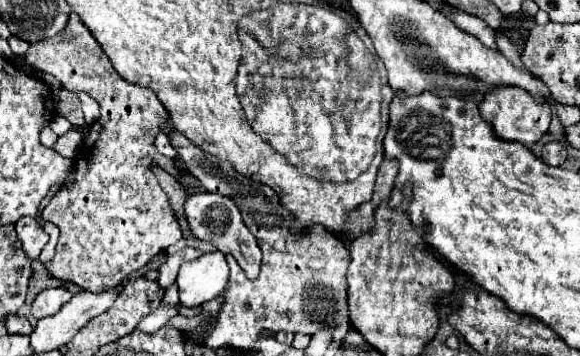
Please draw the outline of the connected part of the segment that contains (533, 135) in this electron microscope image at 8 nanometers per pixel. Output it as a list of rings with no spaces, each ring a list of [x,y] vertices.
[[[505,85],[505,87],[489,87],[481,105],[479,105],[481,117],[485,121],[489,121],[495,129],[495,133],[501,139],[507,141],[519,141],[523,145],[533,145],[535,141],[541,139],[543,133],[549,131],[549,123],[551,123],[551,107],[547,101],[539,101],[537,97],[529,95],[529,91],[521,89],[521,87],[513,87],[513,85]]]

